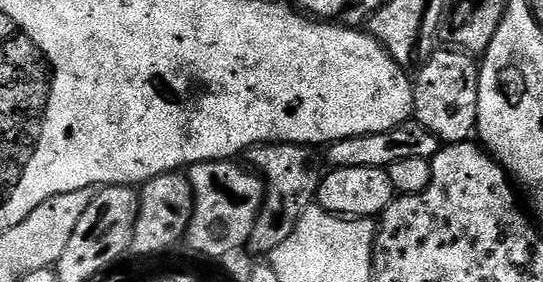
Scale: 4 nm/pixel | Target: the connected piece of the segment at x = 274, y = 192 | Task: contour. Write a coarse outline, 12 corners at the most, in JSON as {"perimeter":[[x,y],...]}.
{"perimeter":[[317,148],[246,152],[264,180],[247,250],[271,256],[316,203],[326,174]]}

